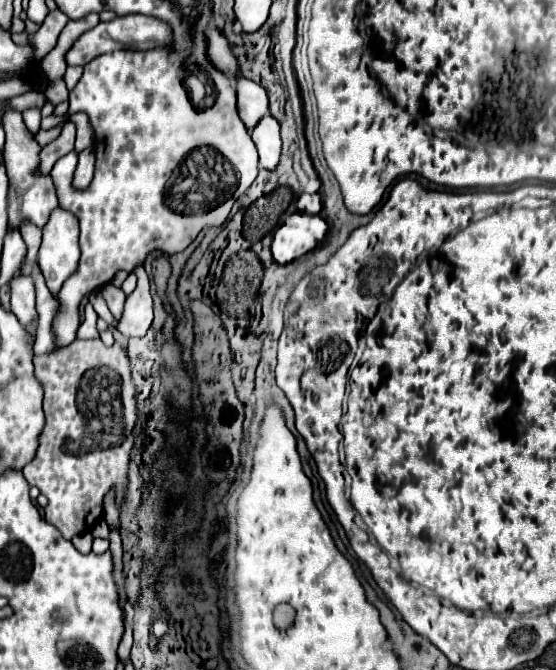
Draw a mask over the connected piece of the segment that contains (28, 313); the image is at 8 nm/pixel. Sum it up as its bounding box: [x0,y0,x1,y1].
[12,277,38,327]

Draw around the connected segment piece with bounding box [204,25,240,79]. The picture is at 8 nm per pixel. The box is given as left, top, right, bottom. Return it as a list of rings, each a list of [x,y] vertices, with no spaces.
[[[208,25],[206,31],[206,51],[208,51],[208,61],[222,73],[230,73],[232,79],[236,79],[240,75],[240,67],[236,61],[236,55],[232,53],[232,45],[228,43],[226,35],[222,33],[222,29],[218,29],[216,25]]]

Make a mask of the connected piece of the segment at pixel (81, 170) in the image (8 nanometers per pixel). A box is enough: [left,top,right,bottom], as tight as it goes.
[74,149,94,191]

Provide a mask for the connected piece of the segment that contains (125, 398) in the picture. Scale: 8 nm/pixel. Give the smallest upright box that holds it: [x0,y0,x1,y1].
[22,339,138,539]

